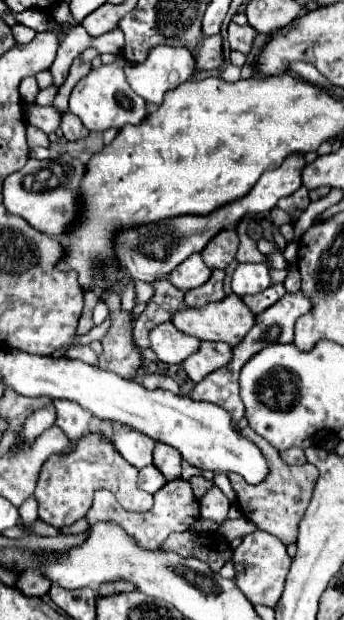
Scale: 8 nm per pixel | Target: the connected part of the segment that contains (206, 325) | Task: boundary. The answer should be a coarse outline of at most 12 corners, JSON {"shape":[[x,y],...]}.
{"shape":[[231,293],[171,321],[197,339],[237,345],[255,315]]}

